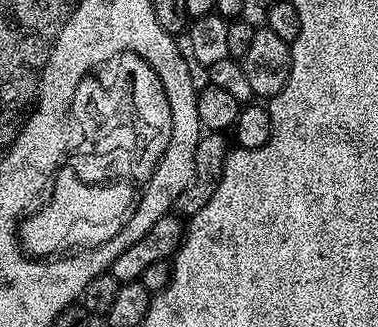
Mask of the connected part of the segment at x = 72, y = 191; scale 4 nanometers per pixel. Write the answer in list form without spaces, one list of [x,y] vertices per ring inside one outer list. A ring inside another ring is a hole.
[[[71,165],[61,166],[53,176],[52,201],[37,208],[21,222],[21,248],[34,259],[46,259],[59,254],[64,251],[60,249],[66,247],[92,248],[108,242],[124,229],[136,209],[138,195],[134,189],[135,186],[129,182],[87,184],[78,179]]]

